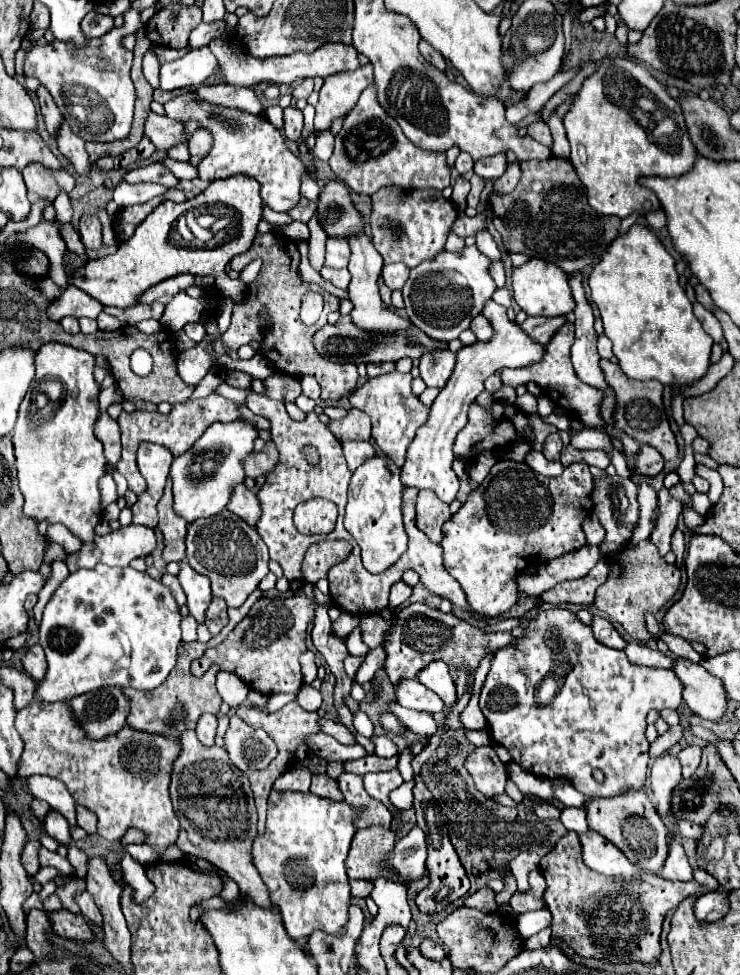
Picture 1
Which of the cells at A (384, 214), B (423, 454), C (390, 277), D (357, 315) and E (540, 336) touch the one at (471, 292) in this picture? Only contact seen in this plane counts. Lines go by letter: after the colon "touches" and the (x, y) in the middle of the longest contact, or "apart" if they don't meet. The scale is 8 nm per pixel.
A: touches (426, 259)
B: touches (484, 305)
C: touches (406, 279)
D: touches (407, 318)
E: apart

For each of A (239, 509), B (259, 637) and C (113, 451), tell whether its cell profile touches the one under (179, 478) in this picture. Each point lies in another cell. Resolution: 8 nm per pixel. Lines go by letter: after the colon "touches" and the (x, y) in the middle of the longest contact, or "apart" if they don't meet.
A: touches (232, 491)
B: apart
C: apart

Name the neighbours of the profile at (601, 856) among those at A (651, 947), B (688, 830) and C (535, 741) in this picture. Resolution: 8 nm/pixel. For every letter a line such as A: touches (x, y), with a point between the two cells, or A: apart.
A: touches (598, 871)
B: apart
C: apart

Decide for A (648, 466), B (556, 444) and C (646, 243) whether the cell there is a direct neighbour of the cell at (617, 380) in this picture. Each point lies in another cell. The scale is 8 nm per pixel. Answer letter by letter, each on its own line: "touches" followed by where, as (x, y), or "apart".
A: touches (655, 449)
B: apart
C: touches (638, 379)

